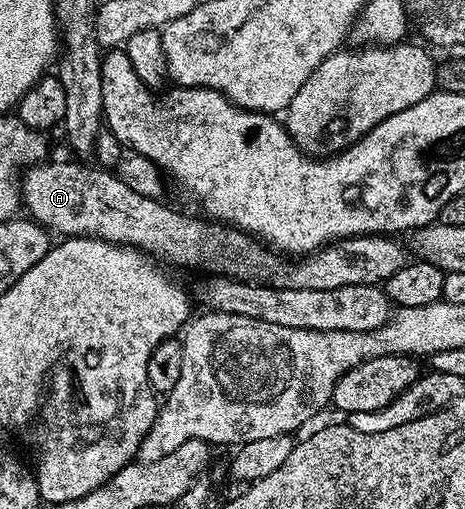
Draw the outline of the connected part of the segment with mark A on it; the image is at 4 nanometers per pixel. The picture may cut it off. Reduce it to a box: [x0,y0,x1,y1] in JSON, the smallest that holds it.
[20,161,411,289]

